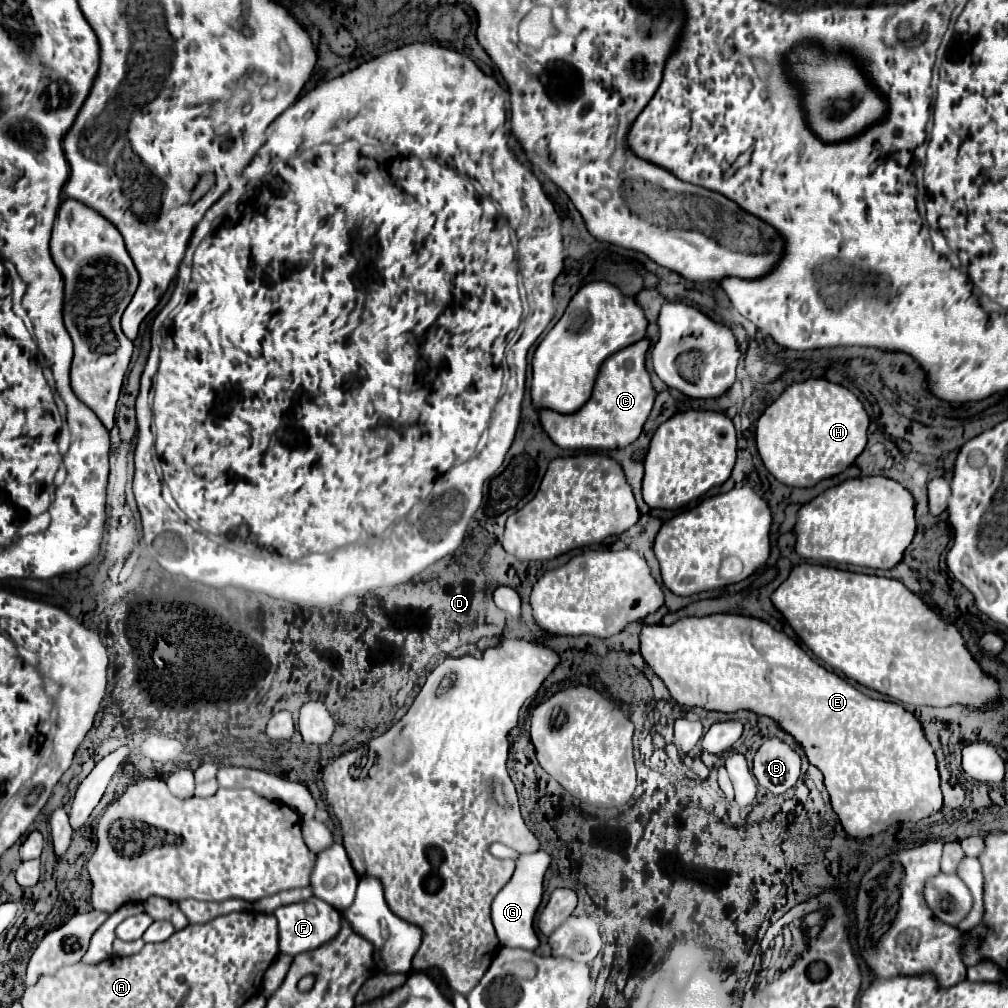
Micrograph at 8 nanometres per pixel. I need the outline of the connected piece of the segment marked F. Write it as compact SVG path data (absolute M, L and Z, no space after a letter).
M308 898L304 902L296 902L296 904L288 904L288 906L280 906L276 912L278 918L278 932L280 932L280 954L286 954L290 958L304 954L304 952L312 952L324 944L328 944L332 938L338 936L340 928L342 928L342 914L338 910L334 910L330 904L318 900L318 898Z

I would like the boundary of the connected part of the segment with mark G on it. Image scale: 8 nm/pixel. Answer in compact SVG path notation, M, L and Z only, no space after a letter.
M538 850L534 854L524 854L518 858L518 866L514 870L514 876L510 882L496 894L490 906L492 924L496 930L496 936L500 940L500 946L504 948L524 948L524 950L536 950L538 936L534 932L534 914L542 902L544 892L544 874L550 866L552 858L544 850Z

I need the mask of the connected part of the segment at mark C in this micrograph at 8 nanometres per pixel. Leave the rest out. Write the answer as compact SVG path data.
M644 338L610 356L600 368L592 398L576 414L564 416L558 412L538 412L546 434L560 448L566 450L580 450L580 448L616 450L632 444L640 436L642 426L648 420L656 400L656 390L652 388L650 374L646 372L644 366L648 346L650 342Z

